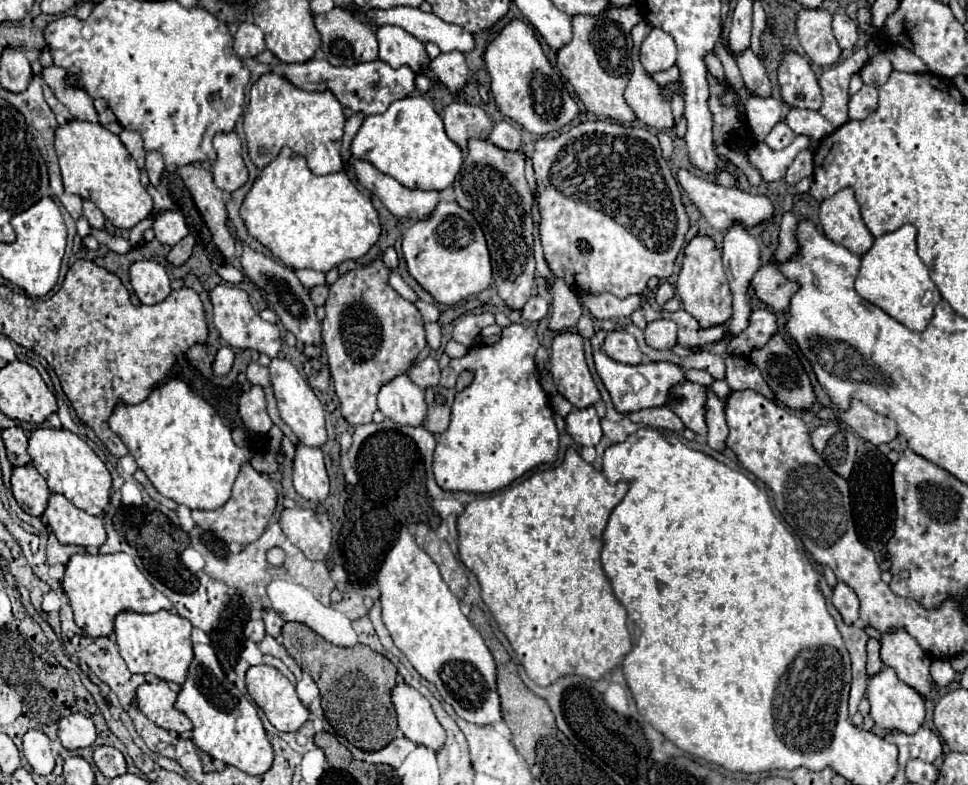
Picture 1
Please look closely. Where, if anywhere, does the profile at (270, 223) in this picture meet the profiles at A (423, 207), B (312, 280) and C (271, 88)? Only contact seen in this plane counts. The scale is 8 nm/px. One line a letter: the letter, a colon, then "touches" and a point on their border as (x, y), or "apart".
A: touches (362, 189)
B: touches (310, 269)
C: touches (305, 161)

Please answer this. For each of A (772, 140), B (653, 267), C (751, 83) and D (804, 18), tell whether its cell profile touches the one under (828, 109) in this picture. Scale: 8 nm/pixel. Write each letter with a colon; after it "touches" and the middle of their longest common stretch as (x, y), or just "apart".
A: apart
B: apart
C: apart
D: touches (831, 64)

